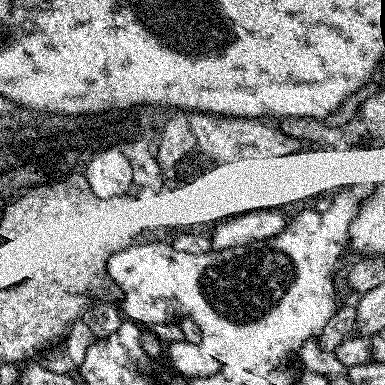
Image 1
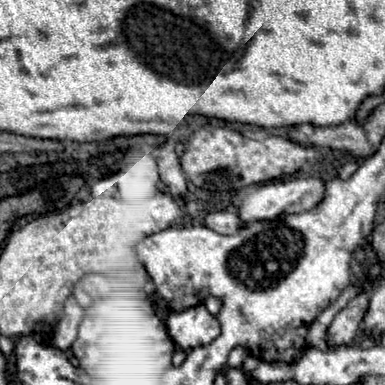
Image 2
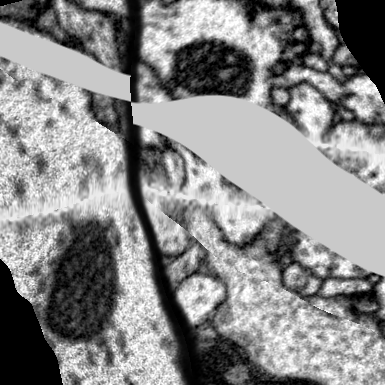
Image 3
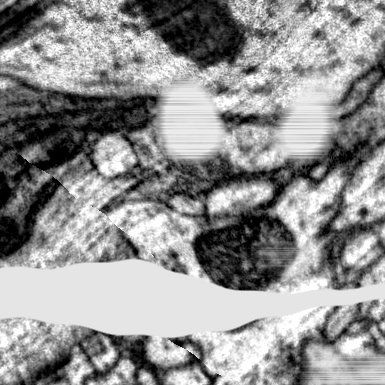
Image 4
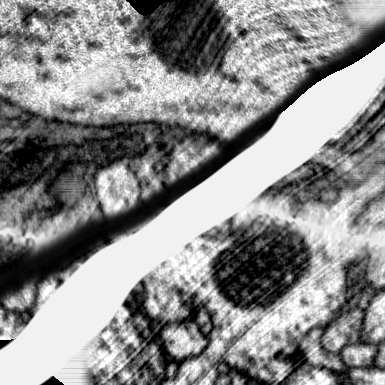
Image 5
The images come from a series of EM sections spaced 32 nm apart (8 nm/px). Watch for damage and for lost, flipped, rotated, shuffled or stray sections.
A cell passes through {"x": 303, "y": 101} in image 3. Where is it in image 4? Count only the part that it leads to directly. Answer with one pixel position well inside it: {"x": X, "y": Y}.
{"x": 188, "y": 382}

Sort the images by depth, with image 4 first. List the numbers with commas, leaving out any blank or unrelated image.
4, 1, 5, 2, 3

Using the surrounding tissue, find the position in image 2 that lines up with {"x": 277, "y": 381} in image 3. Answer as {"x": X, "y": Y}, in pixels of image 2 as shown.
{"x": 7, "y": 234}

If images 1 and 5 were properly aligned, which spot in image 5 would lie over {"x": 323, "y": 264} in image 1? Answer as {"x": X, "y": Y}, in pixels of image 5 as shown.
{"x": 338, "y": 256}

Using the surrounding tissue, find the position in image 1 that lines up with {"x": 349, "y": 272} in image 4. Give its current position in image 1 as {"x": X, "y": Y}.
{"x": 351, "y": 295}

